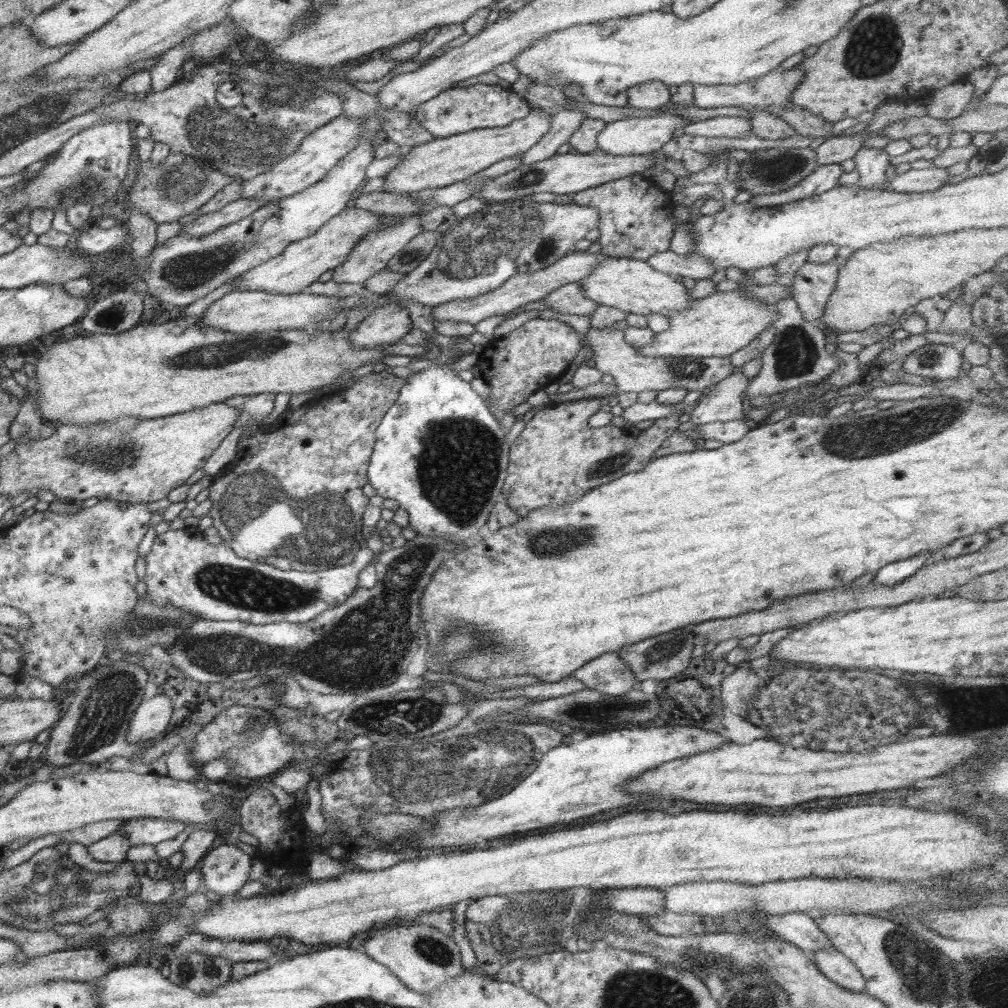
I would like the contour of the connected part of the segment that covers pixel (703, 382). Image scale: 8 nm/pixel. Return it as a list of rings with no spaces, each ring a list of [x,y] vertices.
[[[611,328],[590,330],[587,344],[592,354],[586,358],[602,375],[610,375],[616,387],[624,392],[640,393],[644,390],[664,391],[668,388],[682,388],[686,391],[708,391],[712,385],[721,382],[733,373],[731,357],[710,357],[691,359],[688,357],[642,358],[626,340],[624,332]]]

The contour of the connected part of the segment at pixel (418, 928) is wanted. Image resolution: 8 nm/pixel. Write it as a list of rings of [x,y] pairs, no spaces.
[[[425,924],[397,925],[393,928],[374,928],[364,942],[364,953],[380,964],[387,966],[408,988],[422,993],[431,993],[448,979],[462,974],[462,956],[451,937]]]

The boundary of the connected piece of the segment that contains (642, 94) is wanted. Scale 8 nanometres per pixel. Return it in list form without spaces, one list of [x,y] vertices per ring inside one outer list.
[[[649,80],[627,88],[627,104],[634,108],[658,109],[670,104],[671,94],[660,80]]]

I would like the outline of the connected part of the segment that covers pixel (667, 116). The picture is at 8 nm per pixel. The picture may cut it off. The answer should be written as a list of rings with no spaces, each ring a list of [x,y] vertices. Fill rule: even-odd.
[[[664,111],[652,118],[626,118],[606,124],[606,128],[598,133],[598,146],[604,152],[613,155],[643,155],[660,151],[661,147],[673,138],[674,130],[680,129],[686,122],[670,111]]]

